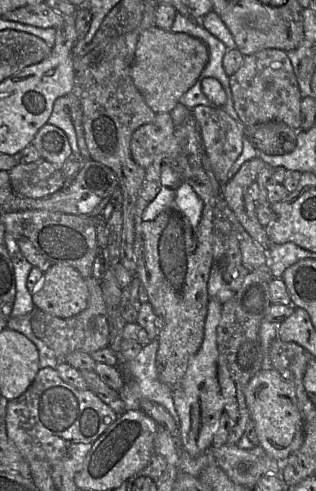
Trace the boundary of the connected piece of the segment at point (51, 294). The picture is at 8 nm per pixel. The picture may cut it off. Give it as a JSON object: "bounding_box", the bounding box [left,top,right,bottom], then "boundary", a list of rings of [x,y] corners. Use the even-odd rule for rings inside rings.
{"bounding_box":[32,264,88,318],"boundary":[[[53,264],[32,294],[35,310],[59,318],[70,318],[83,312],[88,305],[86,280],[73,267]]]}

